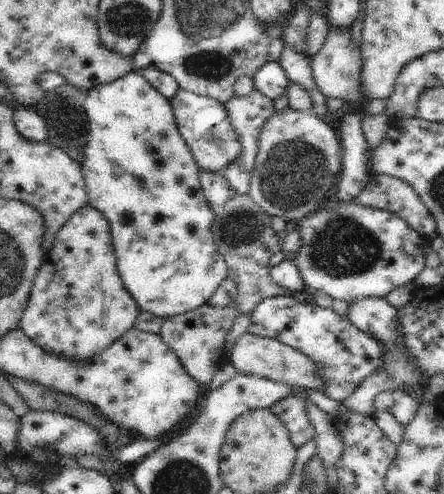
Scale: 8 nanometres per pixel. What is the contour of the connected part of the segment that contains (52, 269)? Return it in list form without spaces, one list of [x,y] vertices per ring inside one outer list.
[[[88,202],[58,230],[18,327],[48,354],[82,362],[102,354],[126,334],[140,311],[118,274],[110,223]]]

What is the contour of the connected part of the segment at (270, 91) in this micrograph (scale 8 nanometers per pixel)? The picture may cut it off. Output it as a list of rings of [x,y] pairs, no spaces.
[[[279,62],[265,64],[251,79],[254,88],[273,101],[286,95],[292,83]]]

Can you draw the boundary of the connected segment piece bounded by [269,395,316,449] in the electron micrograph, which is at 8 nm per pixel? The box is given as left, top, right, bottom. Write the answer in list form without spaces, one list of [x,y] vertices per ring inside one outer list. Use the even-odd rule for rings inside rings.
[[[288,395],[284,400],[276,402],[269,408],[272,414],[280,418],[280,422],[288,428],[292,444],[299,449],[314,438],[315,431],[306,408],[306,400],[302,396]]]

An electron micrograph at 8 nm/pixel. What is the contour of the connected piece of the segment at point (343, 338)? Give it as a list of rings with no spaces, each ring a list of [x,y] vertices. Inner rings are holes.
[[[276,295],[259,302],[250,313],[250,318],[250,326],[247,330],[250,334],[262,336],[262,338],[276,339],[278,342],[282,342],[282,344],[302,352],[304,356],[308,356],[316,364],[316,374],[326,382],[326,388],[324,388],[322,394],[332,400],[344,402],[348,396],[354,394],[354,390],[372,372],[382,370],[382,364],[384,364],[384,344],[376,336],[356,328],[347,316],[344,317],[338,314],[332,307],[323,308],[315,305],[313,302],[300,302],[292,295]]]

